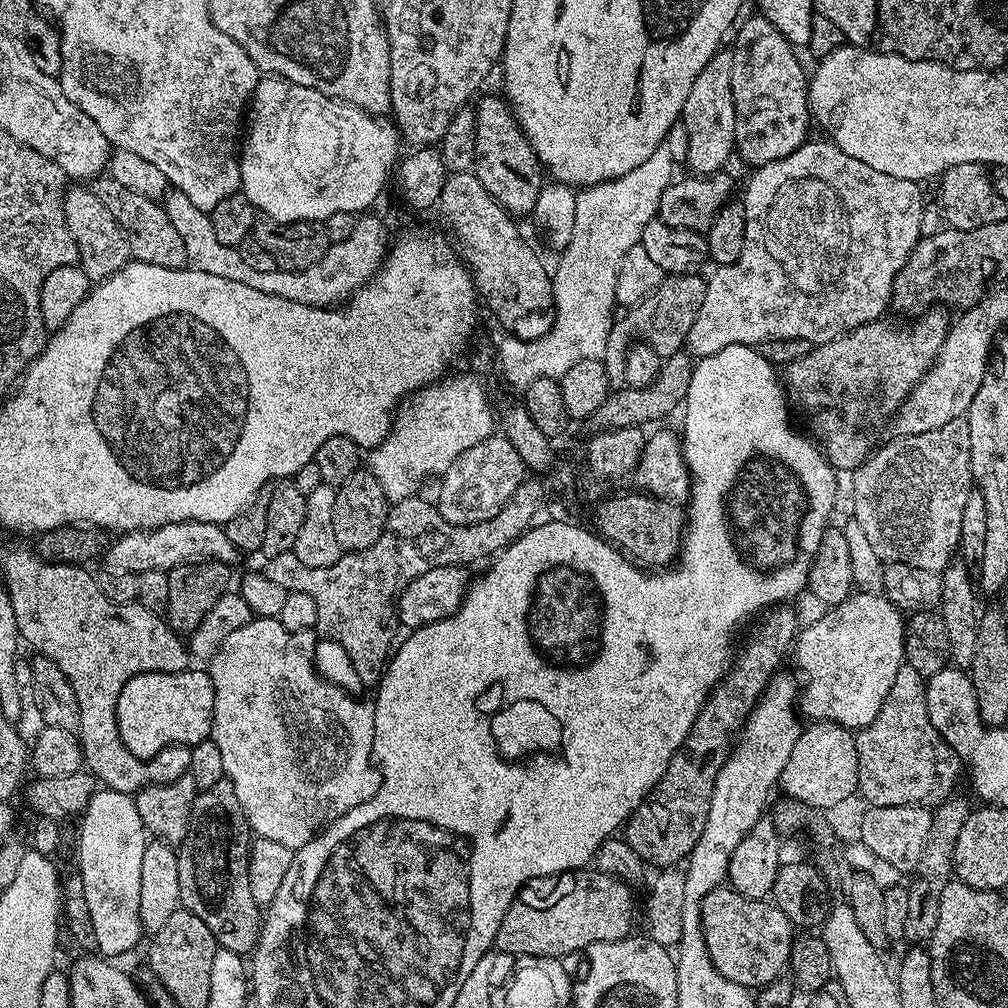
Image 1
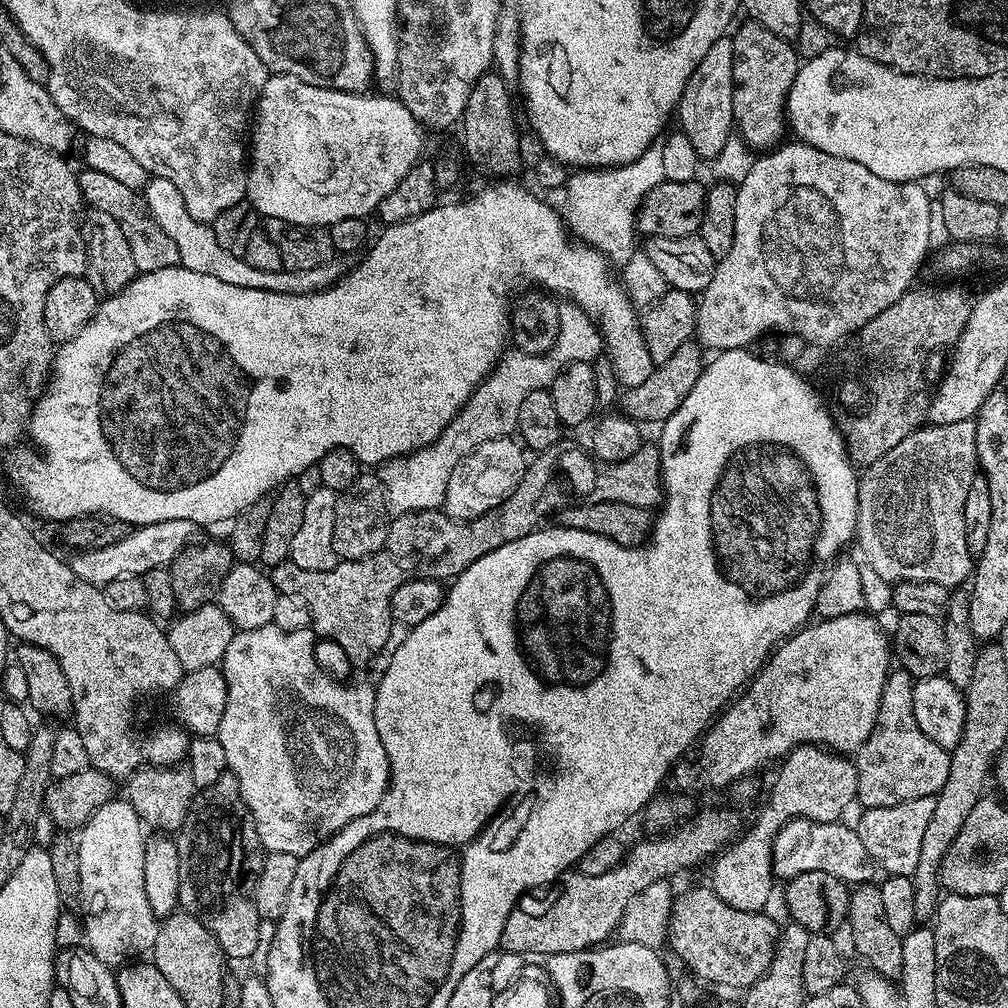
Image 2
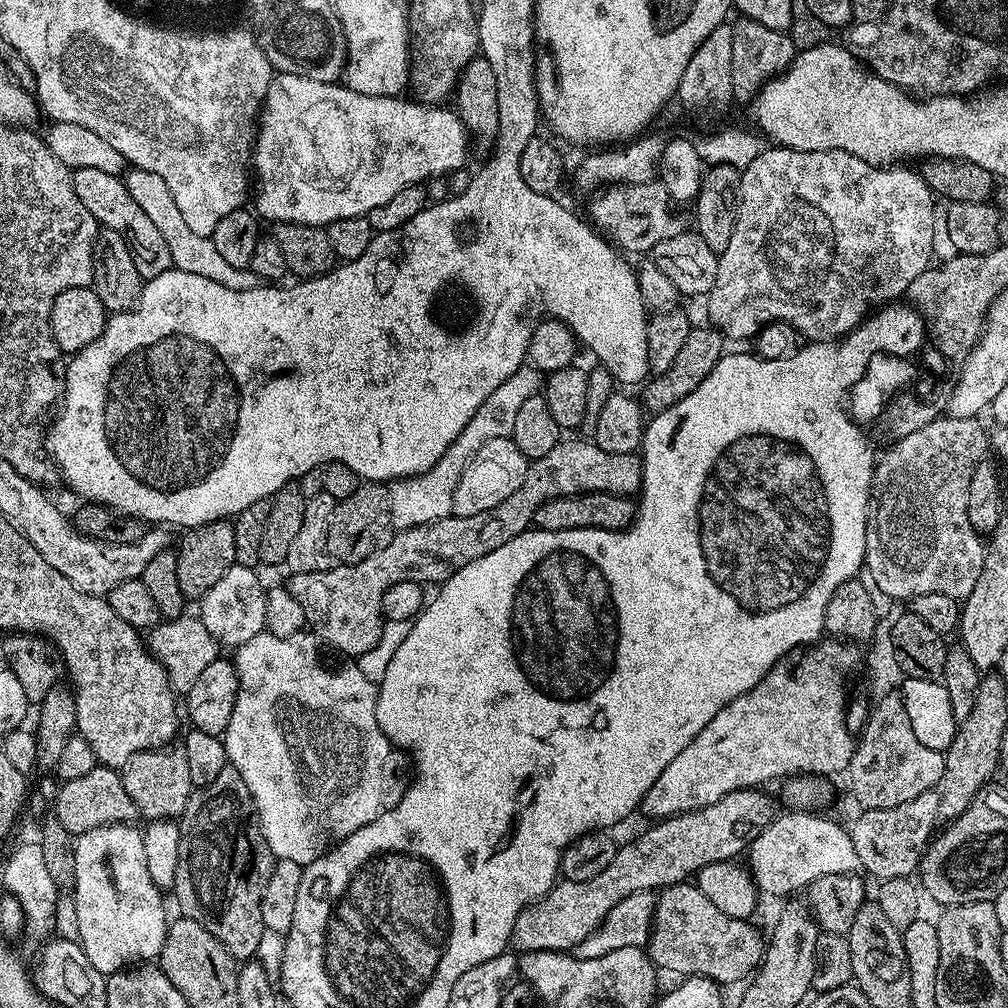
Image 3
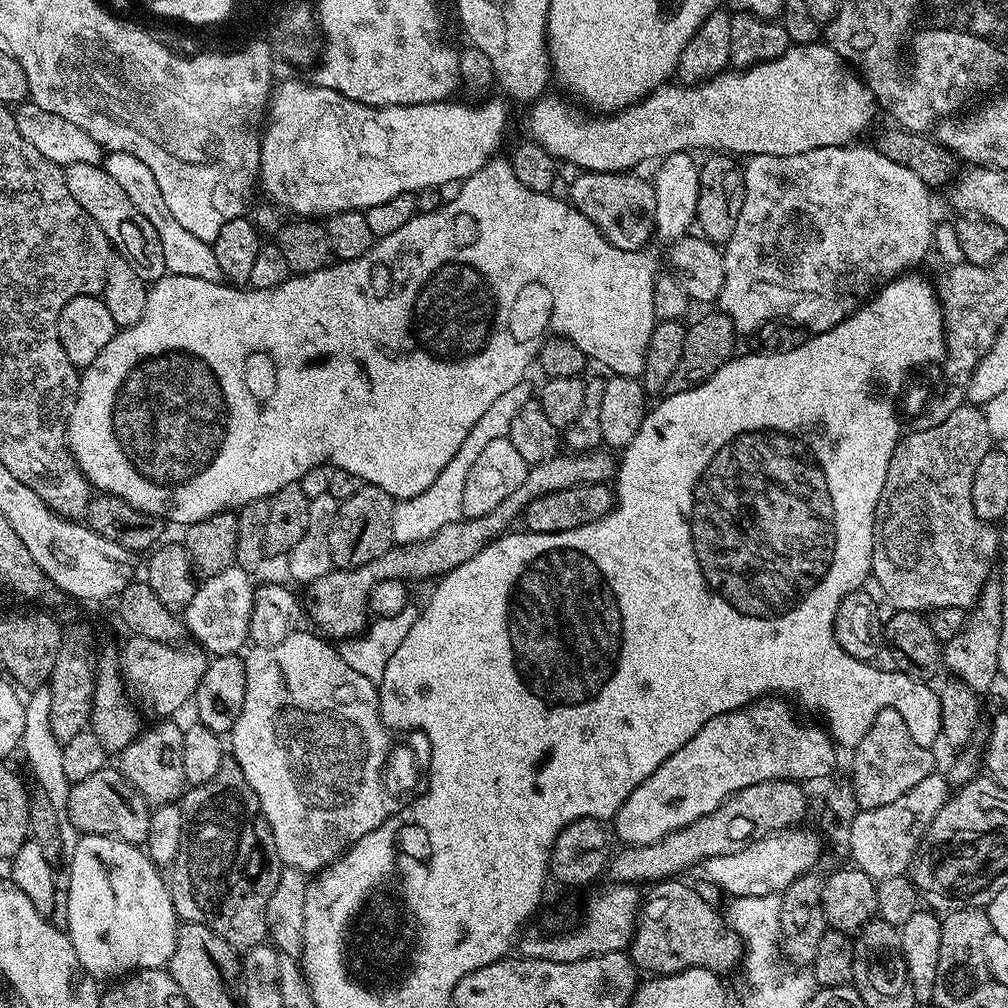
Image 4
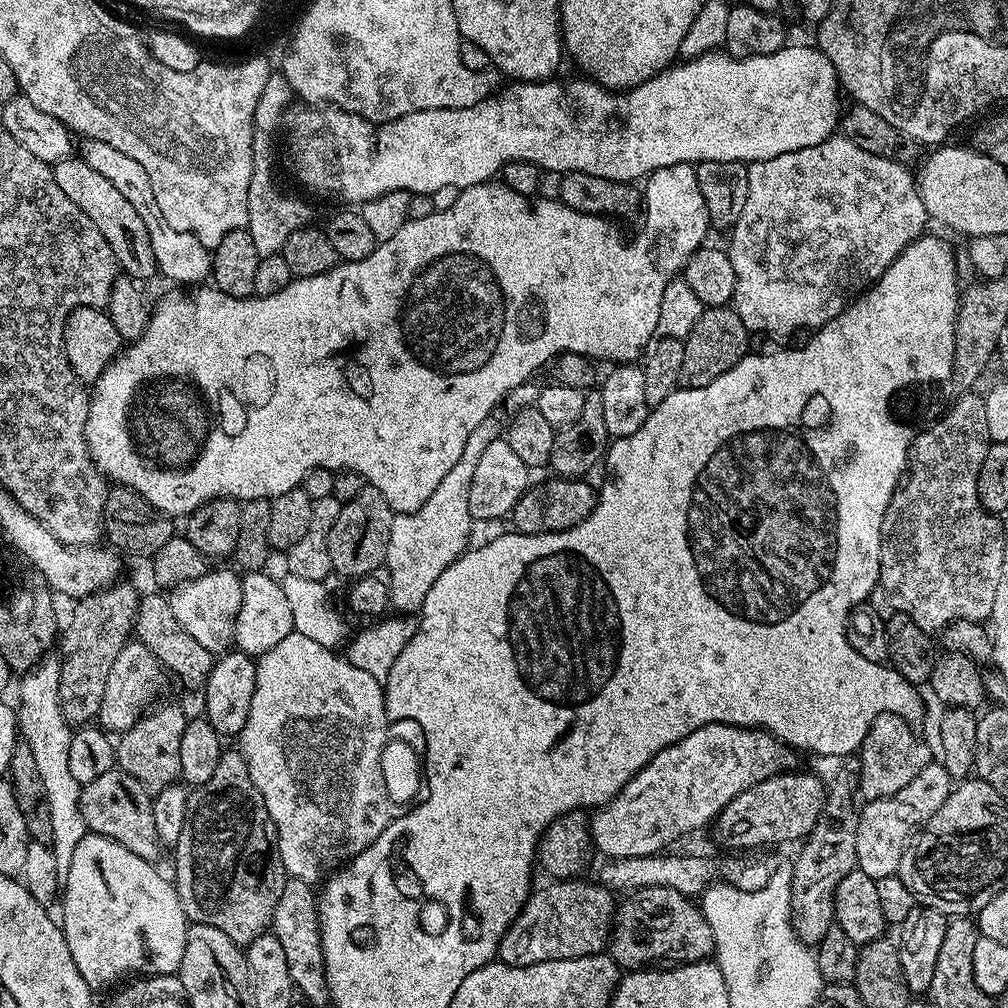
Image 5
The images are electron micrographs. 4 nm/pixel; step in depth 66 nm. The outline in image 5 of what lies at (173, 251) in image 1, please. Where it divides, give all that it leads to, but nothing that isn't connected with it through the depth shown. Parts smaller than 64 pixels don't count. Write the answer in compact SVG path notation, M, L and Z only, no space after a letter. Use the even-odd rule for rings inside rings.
M76 154L53 164L52 173L54 182L58 182L58 187L62 189L62 194L66 194L66 198L70 198L70 202L74 202L74 206L78 206L78 210L82 210L82 214L86 214L86 218L90 218L90 222L94 222L98 230L102 230L102 238L106 238L110 250L116 256L117 265L127 275L137 282L145 282L144 280L150 279L152 275L157 275L154 246L150 246L146 222L142 222L138 210L134 210L134 206L126 202L126 197L109 179L98 174L94 166L90 166Z

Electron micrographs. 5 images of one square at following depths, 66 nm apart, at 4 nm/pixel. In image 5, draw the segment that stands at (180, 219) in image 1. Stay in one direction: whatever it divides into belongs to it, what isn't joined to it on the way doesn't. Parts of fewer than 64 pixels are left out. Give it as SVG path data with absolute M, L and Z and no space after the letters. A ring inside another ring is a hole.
M85 139L83 144L83 160L90 166L94 166L94 170L98 170L98 174L103 174L109 179L126 197L126 202L130 202L130 206L134 206L134 210L138 210L138 214L142 216L142 222L146 222L146 230L150 234L150 246L154 246L159 275L173 280L176 283L173 285L176 286L196 286L207 281L212 274L210 249L202 246L202 242L198 242L198 238L194 238L194 234L174 230L174 226L170 226L166 222L166 218L162 218L162 210L158 210L158 202L154 198L154 186L150 186L150 178L146 174L146 170L142 170L142 166L138 166L138 162L134 162L134 158L114 150L114 146L110 146L106 142Z

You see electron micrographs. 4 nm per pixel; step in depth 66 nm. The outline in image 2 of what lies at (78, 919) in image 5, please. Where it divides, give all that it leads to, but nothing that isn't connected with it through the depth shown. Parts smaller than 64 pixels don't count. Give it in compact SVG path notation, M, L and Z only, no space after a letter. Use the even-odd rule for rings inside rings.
M124 798L108 800L78 832L84 940L88 951L109 966L124 966L143 957L143 952L151 953L160 929L146 899L142 875L145 835L145 825Z

